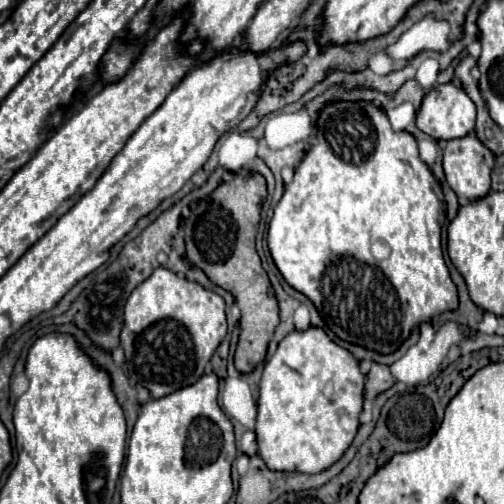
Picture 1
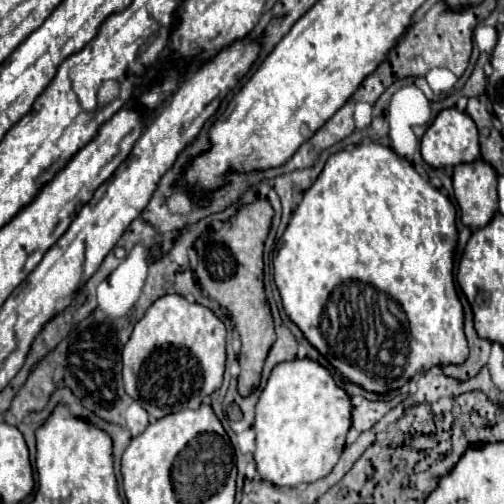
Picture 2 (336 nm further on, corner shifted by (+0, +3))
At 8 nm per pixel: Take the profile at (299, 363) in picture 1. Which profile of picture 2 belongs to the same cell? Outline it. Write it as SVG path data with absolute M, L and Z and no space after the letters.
M306 357L276 365L260 395L252 425L256 431L254 461L260 477L280 487L296 487L326 477L344 449L350 413L350 397L320 363Z

